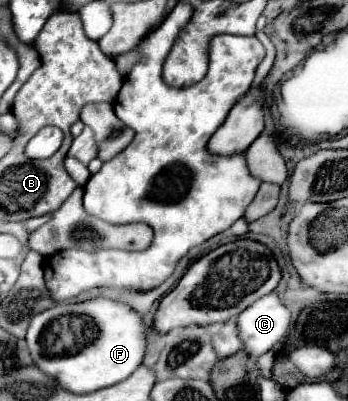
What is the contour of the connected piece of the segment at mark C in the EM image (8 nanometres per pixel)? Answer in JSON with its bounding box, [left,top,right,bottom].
[237,293,291,363]

